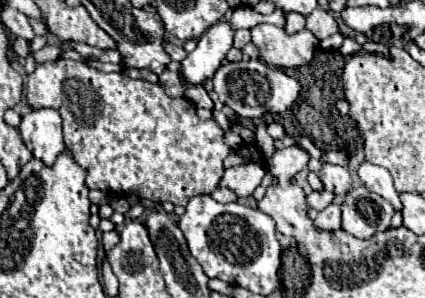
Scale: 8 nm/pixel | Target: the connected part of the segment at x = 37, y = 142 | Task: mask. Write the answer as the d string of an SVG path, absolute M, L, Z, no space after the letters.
M53 108L33 110L23 116L19 124L21 138L27 148L31 148L33 158L43 164L53 164L57 156L65 150L61 134L61 116Z

